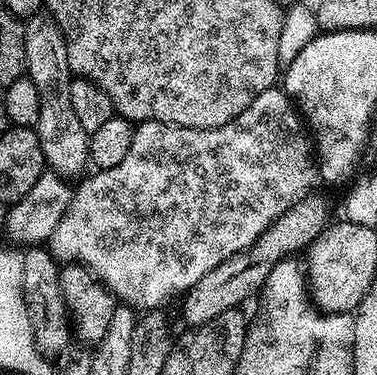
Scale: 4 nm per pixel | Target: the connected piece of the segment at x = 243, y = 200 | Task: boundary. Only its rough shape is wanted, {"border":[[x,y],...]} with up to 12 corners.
{"border":[[286,90],[134,127],[49,239],[142,312],[317,182]]}

